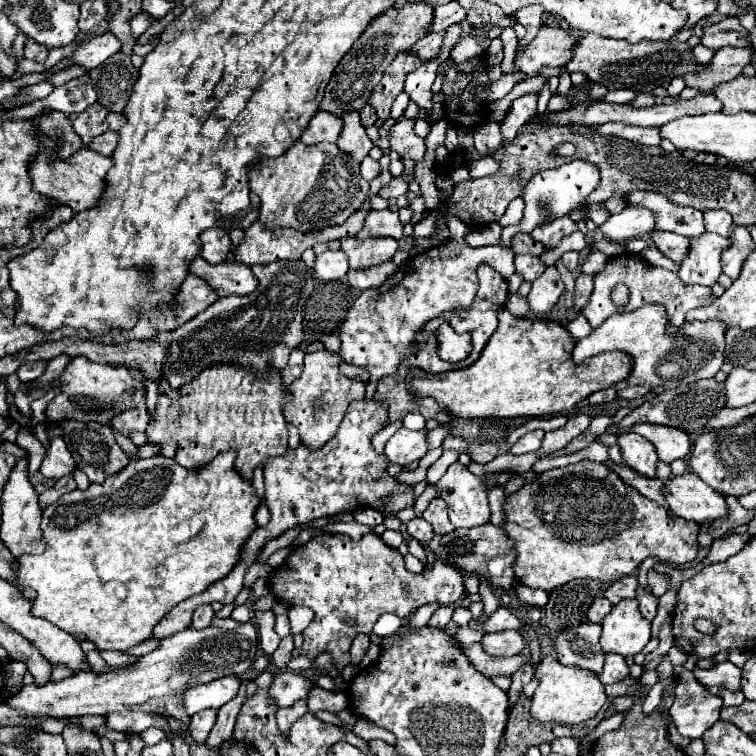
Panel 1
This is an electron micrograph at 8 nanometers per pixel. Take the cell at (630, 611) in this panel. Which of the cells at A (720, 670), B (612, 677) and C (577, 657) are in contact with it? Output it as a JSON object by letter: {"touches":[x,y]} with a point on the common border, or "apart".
{"A":"apart","B":{"touches":[616,654]},"C":{"touches":[599,640]}}

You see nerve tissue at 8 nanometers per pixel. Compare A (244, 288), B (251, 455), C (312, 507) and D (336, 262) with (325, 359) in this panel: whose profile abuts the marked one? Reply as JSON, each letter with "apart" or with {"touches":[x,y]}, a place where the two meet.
{"A":"apart","B":{"touches":[283,406]},"C":{"touches":[337,428]},"D":"apart"}

